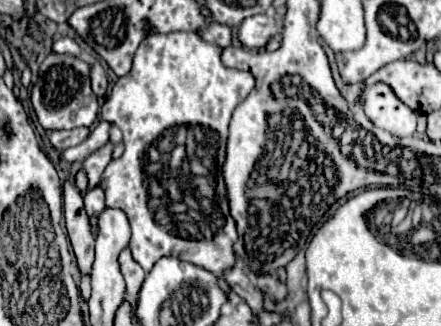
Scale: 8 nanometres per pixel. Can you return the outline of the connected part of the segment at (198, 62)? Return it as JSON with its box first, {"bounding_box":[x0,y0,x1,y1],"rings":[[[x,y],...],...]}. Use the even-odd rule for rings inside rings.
{"bounding_box":[102,33,256,275],"rings":[[[166,33],[166,35],[148,35],[136,55],[134,55],[134,65],[130,69],[128,75],[120,77],[112,91],[110,97],[106,95],[104,105],[102,105],[102,119],[116,125],[122,133],[124,133],[124,155],[118,161],[112,161],[104,175],[102,175],[102,189],[106,193],[106,207],[110,209],[122,209],[130,221],[132,227],[132,239],[130,239],[130,251],[132,257],[142,265],[144,271],[150,271],[154,267],[154,263],[162,257],[162,255],[174,255],[180,257],[184,261],[190,261],[214,275],[222,275],[222,271],[230,269],[236,261],[232,245],[238,239],[236,233],[236,225],[234,219],[228,215],[228,201],[226,201],[226,186],[222,177],[221,167],[226,158],[226,145],[229,132],[229,123],[238,103],[242,103],[248,93],[254,89],[256,81],[254,75],[248,71],[240,71],[240,69],[230,69],[226,65],[222,65],[222,47],[204,41],[198,33]],[[180,125],[204,125],[210,127],[212,131],[218,133],[218,164],[221,164],[217,169],[215,166],[215,191],[212,191],[206,197],[194,201],[194,213],[184,213],[186,209],[178,209],[182,213],[172,213],[172,207],[176,209],[176,205],[152,205],[150,197],[148,197],[148,189],[144,185],[142,179],[142,171],[140,171],[140,163],[144,157],[144,151],[170,127],[180,127]]]}

